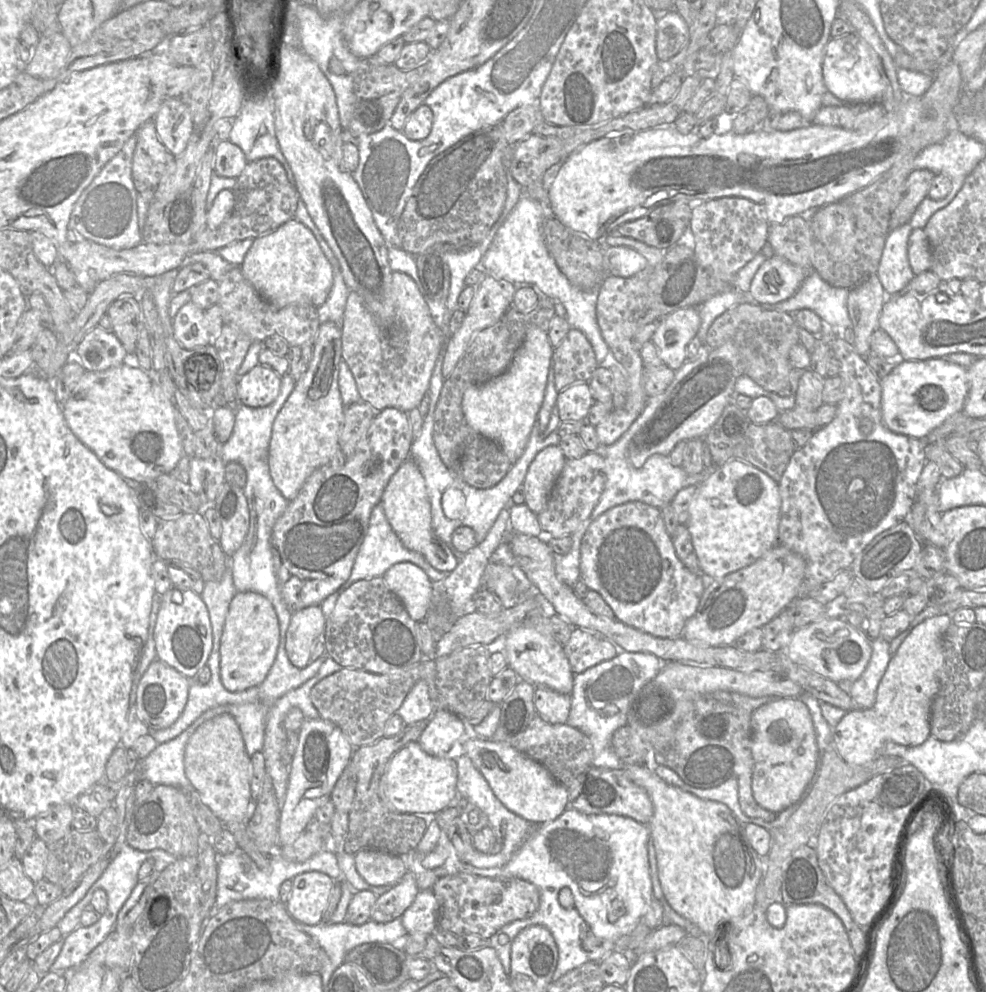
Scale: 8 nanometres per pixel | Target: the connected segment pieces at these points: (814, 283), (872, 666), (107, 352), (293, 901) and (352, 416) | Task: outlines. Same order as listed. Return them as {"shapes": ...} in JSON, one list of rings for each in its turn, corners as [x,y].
{"shapes":[[[[812,271],[799,290],[790,299],[774,305],[761,304],[765,310],[795,314],[801,310],[815,312],[824,324],[832,328],[852,328],[848,315],[849,289],[830,286],[818,273]]],[[[877,638],[872,641],[870,661],[861,674],[853,682],[838,682],[838,686],[847,692],[856,708],[872,708],[876,701],[877,689],[891,659],[890,642]]],[[[95,326],[71,352],[71,359],[79,361],[85,370],[103,371],[129,362],[129,355],[112,331]]],[[[307,872],[292,879],[292,892],[284,903],[294,921],[317,926],[329,923],[341,897],[340,884],[322,872]]],[[[362,400],[344,407],[344,423],[339,434],[339,446],[343,453],[353,456],[379,411]]]]}

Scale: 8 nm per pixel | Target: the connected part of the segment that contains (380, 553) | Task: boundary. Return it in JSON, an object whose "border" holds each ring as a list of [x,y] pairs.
{"border":[[[382,503],[377,504],[371,512],[368,530],[357,553],[349,578],[337,591],[329,595],[321,603],[321,610],[326,620],[332,613],[340,594],[355,582],[383,576],[392,566],[402,562],[413,563],[424,569],[425,561],[430,565],[422,554],[409,550],[403,545],[388,522]]]}

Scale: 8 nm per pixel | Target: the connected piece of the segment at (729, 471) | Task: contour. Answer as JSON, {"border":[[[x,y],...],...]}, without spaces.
{"border":[[[741,460],[728,461],[698,485],[685,524],[703,576],[717,580],[753,564],[778,545],[781,498],[778,483]]]}

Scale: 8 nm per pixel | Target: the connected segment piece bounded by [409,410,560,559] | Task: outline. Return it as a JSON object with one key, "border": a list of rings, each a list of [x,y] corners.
{"border":[[[428,410],[421,431],[412,443],[409,459],[415,461],[424,477],[431,504],[432,527],[434,532],[453,550],[457,558],[460,559],[463,553],[456,551],[452,545],[452,534],[454,530],[463,526],[470,527],[475,533],[477,544],[481,543],[493,526],[500,511],[511,504],[513,494],[523,485],[527,469],[533,462],[535,456],[547,447],[558,445],[560,443],[560,436],[557,431],[554,431],[548,437],[542,439],[538,434],[537,426],[535,426],[530,434],[524,453],[514,463],[506,476],[490,488],[479,489],[463,482],[444,465],[434,445],[433,430],[434,410]]]}

